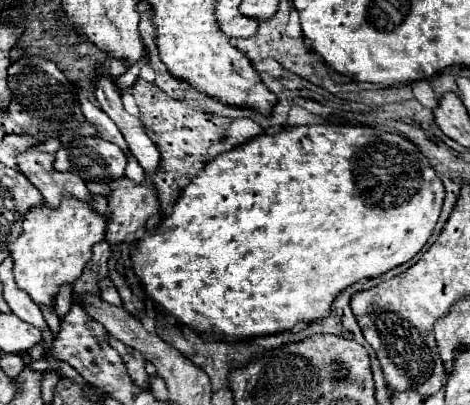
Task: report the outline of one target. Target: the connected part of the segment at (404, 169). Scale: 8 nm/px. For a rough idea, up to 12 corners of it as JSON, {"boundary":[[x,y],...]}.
{"boundary":[[397,132],[213,158],[131,256],[197,332],[267,336],[409,262],[445,188]]}

